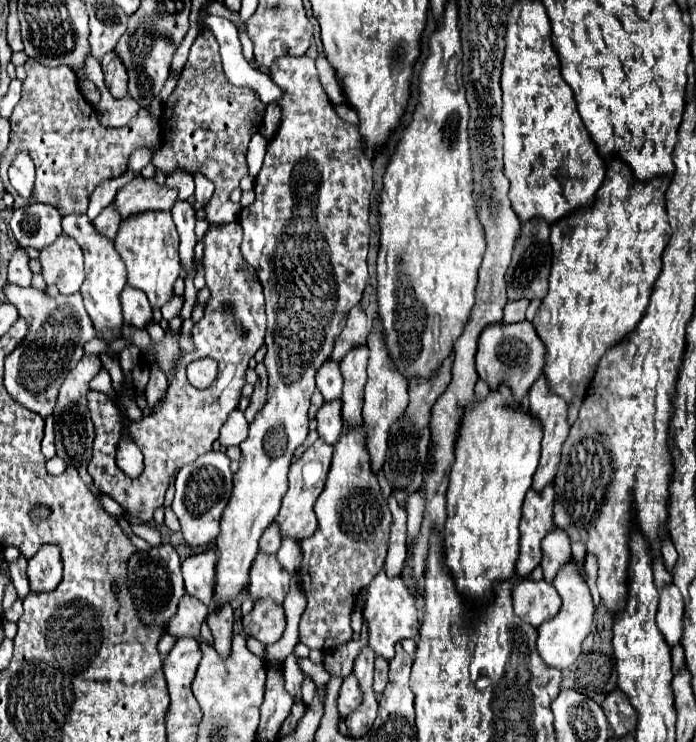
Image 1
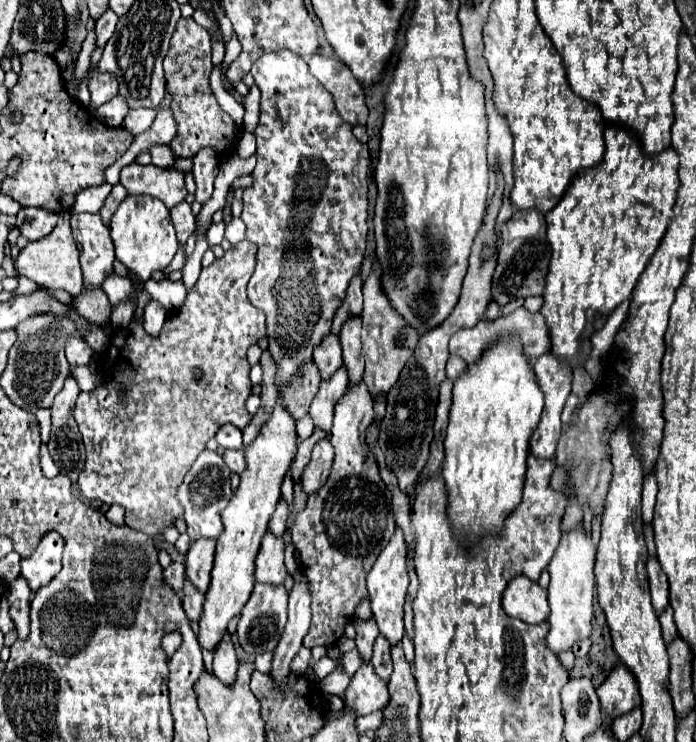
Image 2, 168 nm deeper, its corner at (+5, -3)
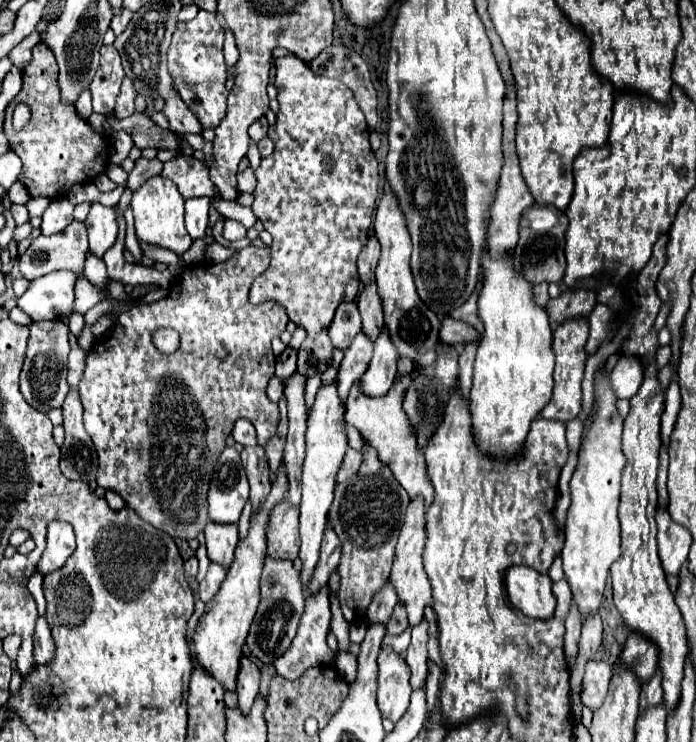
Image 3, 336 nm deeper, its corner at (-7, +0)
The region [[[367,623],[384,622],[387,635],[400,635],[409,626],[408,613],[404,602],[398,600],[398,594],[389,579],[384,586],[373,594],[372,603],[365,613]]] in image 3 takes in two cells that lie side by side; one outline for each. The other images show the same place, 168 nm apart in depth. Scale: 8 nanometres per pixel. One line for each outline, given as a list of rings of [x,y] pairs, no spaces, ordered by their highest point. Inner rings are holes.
[[[387,579],[384,586],[381,586],[381,589],[373,594],[372,603],[370,603],[365,613],[367,623],[384,622],[387,624],[398,601],[396,589],[393,587],[392,582]]]
[[[400,600],[394,606],[392,616],[389,617],[389,620],[386,624],[387,635],[400,635],[405,629],[409,626],[408,613],[404,602]]]

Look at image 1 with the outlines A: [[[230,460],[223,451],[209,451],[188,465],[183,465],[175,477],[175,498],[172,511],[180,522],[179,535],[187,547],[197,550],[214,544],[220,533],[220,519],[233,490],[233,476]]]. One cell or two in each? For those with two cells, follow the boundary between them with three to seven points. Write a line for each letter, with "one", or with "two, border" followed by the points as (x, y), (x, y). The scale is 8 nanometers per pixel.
A: one

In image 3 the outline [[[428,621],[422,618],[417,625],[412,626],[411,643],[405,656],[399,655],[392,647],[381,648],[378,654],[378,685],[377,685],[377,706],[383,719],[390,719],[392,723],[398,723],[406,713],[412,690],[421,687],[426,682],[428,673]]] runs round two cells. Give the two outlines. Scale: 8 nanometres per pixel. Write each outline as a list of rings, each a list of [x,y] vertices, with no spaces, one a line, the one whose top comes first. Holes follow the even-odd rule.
[[[422,618],[417,625],[412,626],[411,643],[408,646],[407,654],[404,658],[411,670],[410,683],[413,689],[421,687],[426,682],[428,673],[428,621]]]
[[[392,647],[381,648],[378,654],[378,685],[377,685],[377,706],[383,719],[390,719],[392,723],[398,723],[406,713],[412,694],[410,683],[411,670],[406,663],[404,656],[399,655]]]

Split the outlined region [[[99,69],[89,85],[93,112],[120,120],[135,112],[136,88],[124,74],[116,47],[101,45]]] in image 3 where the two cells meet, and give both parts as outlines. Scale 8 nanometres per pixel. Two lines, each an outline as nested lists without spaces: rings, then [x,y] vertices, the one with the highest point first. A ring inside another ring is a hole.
[[[101,45],[99,69],[89,85],[93,112],[112,117],[125,74],[122,61],[116,47]]]
[[[124,77],[121,84],[120,92],[116,99],[112,117],[120,120],[133,115],[135,112],[135,97],[137,96],[136,88],[129,77]]]

